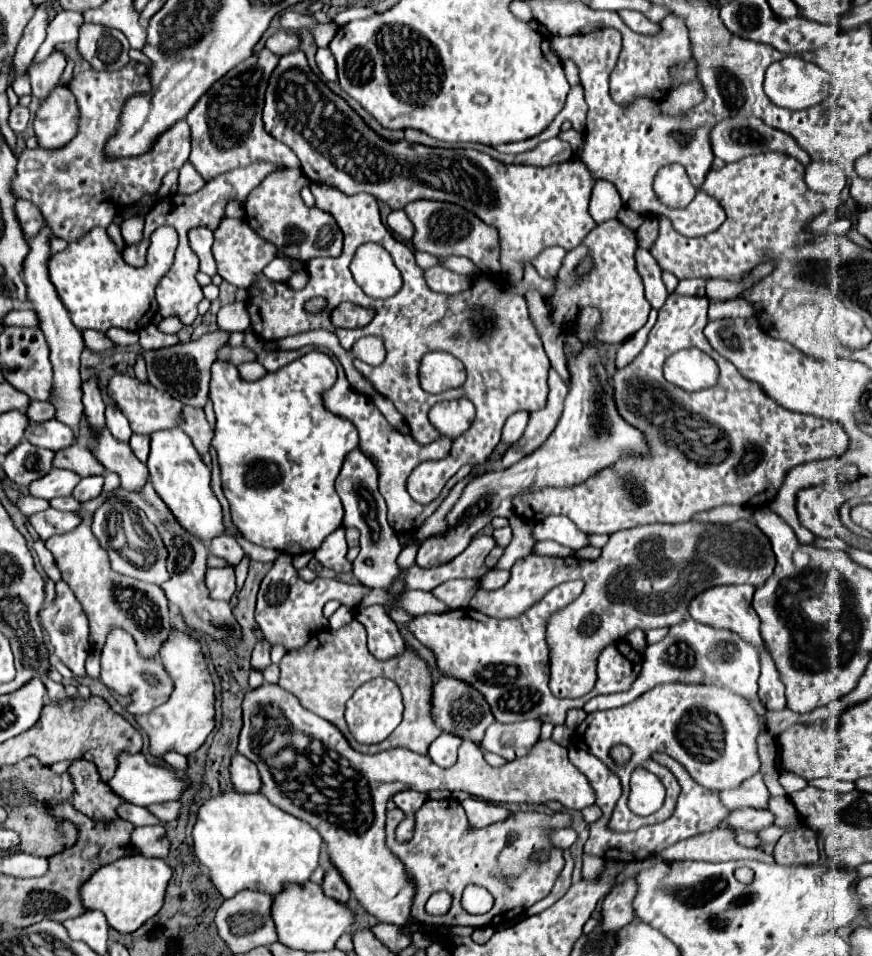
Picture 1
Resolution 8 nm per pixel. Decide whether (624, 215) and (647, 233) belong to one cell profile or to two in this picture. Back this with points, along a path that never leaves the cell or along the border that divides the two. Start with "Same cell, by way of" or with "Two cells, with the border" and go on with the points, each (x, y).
Two cells, with the border (636, 231), (641, 227), (641, 224), (643, 224), (647, 216)

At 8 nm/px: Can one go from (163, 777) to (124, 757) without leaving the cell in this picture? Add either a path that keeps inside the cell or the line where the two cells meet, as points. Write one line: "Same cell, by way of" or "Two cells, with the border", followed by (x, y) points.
Same cell, by way of (154, 781), (132, 773)

